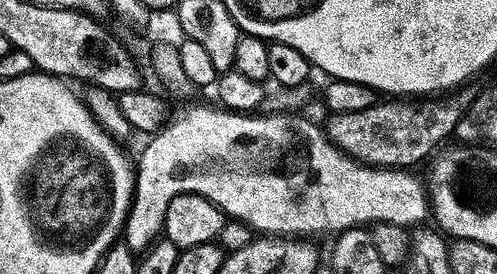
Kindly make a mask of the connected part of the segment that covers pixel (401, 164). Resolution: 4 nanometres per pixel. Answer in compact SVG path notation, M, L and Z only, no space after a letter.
M466 86L448 98L436 99L435 104L418 103L421 104L418 108L413 102L378 102L373 108L358 113L333 114L328 117L329 124L324 125L325 134L340 152L360 164L368 164L371 168L413 170L416 164L428 161L446 143L444 140L456 133L461 119L473 107L475 92L471 89Z

